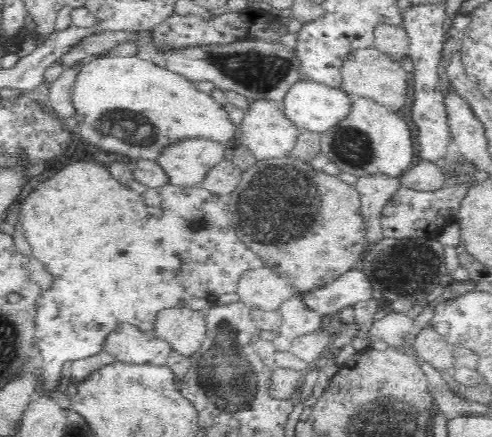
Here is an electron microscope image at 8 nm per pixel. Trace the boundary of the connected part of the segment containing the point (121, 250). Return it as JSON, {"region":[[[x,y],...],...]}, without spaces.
{"region":[[[87,160],[87,162],[71,162],[67,164],[65,168],[61,168],[59,172],[55,172],[51,178],[39,182],[33,192],[29,192],[23,200],[21,200],[21,226],[23,226],[23,232],[25,232],[25,238],[27,242],[31,244],[31,250],[33,254],[49,268],[49,272],[55,276],[55,284],[53,288],[49,288],[49,292],[45,294],[45,298],[39,298],[39,308],[37,308],[37,316],[35,316],[35,322],[37,322],[37,346],[39,346],[41,373],[39,374],[39,391],[53,392],[59,387],[59,380],[61,379],[61,370],[65,362],[75,362],[77,360],[89,358],[99,354],[101,350],[101,342],[103,338],[113,330],[113,326],[117,326],[117,322],[133,322],[135,326],[143,326],[143,328],[151,328],[153,320],[155,320],[155,314],[157,310],[161,308],[167,308],[171,302],[177,300],[177,296],[181,296],[183,292],[183,286],[181,286],[181,278],[179,278],[179,272],[181,272],[181,262],[179,262],[179,256],[173,252],[173,250],[159,250],[159,246],[155,242],[151,242],[149,234],[141,234],[141,226],[145,222],[145,202],[143,198],[129,190],[125,184],[117,182],[107,168],[99,166],[97,162],[93,160]]]}

